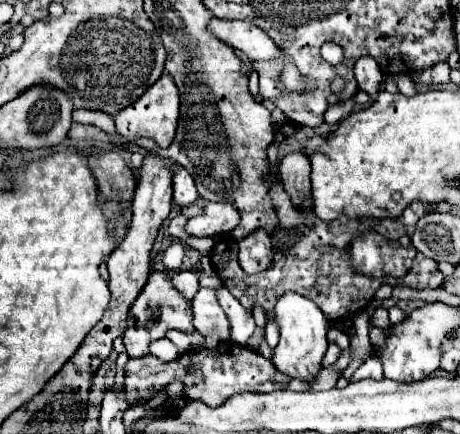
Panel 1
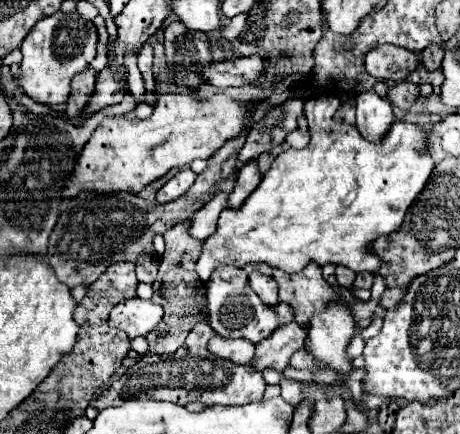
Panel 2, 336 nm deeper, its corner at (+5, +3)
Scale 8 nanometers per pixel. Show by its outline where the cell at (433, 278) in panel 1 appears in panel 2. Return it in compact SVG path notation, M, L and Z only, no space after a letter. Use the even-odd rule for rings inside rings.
M232 265L218 267L210 275L206 287L208 287L208 325L212 327L214 333L222 337L234 337L234 339L244 337L252 343L260 343L262 339L270 337L278 327L294 321L292 309L288 309L288 305L284 303L276 305L276 309L268 309L268 305L264 305L260 297L256 297L256 293L250 289L246 271L240 267Z

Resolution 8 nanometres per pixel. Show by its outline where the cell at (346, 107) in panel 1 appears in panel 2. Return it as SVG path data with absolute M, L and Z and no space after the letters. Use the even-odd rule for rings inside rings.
M218 193L210 203L206 203L200 211L196 211L196 215L192 215L190 219L190 227L188 233L200 241L206 241L214 229L216 229L216 221L220 211L226 207L226 193Z

